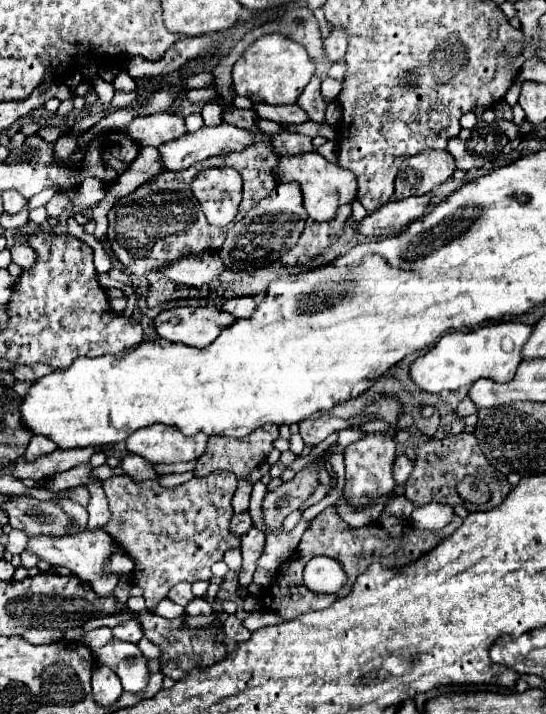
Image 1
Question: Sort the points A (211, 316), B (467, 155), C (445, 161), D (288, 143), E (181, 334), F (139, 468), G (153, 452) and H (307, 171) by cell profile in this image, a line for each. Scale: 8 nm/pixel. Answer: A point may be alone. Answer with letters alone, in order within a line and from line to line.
A E
B
C
D
F
G
H

